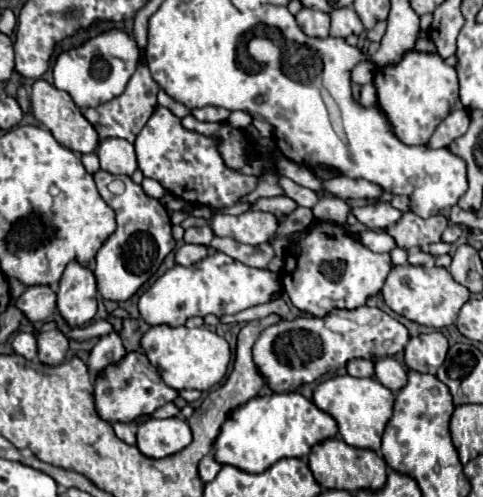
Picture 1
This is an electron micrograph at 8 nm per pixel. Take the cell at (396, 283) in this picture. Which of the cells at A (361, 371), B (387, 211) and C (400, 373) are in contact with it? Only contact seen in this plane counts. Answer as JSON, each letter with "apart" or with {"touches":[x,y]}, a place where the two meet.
{"A":"apart","B":"apart","C":"apart"}

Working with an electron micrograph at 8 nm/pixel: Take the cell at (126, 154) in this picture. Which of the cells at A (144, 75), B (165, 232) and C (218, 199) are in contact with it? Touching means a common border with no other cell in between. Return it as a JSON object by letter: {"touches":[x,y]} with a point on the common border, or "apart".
{"A":{"touches":[119,137]},"B":{"touches":[114,173]},"C":{"touches":[136,156]}}

